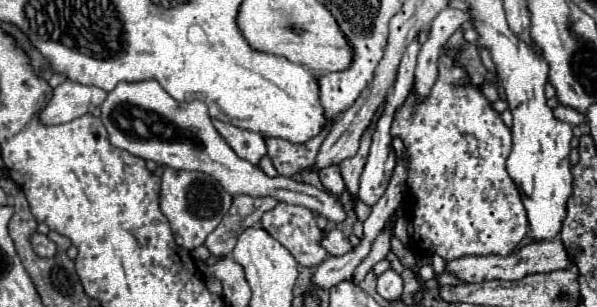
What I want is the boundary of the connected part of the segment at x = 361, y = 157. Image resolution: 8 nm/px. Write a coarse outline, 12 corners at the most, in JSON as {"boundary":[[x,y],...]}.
{"boundary":[[372,127],[354,157],[340,163],[346,191],[354,197],[372,143]]}

